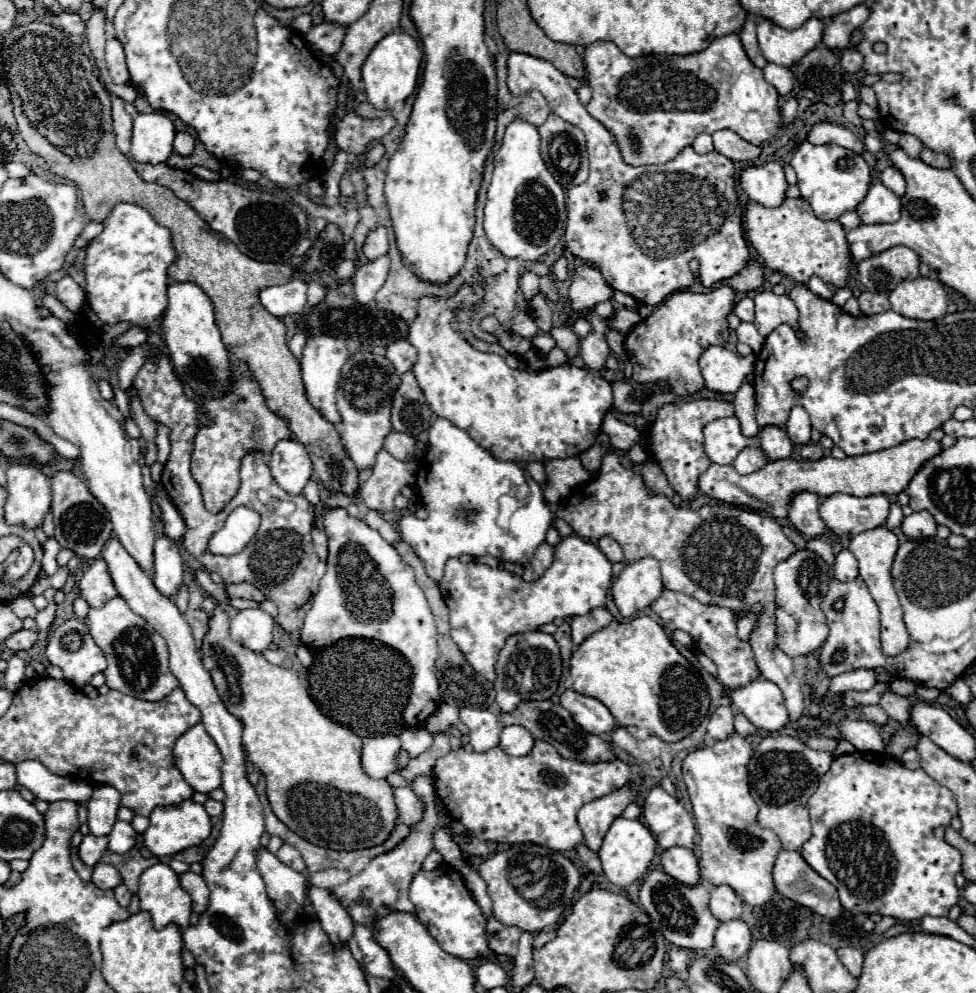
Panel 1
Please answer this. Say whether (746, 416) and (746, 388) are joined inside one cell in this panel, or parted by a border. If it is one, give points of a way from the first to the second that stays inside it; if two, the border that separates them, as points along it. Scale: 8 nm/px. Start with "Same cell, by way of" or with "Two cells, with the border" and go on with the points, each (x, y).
Same cell, by way of (746, 402)

